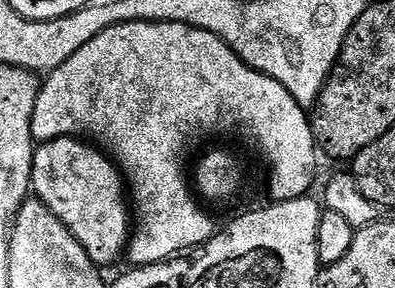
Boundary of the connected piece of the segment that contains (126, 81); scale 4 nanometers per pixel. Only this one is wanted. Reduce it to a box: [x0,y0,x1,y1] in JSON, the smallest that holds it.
[31,22,319,267]

